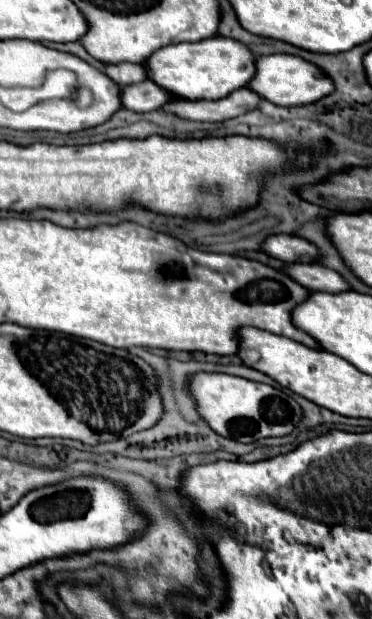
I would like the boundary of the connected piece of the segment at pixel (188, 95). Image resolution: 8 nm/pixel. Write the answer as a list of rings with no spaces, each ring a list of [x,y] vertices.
[[[210,37],[198,43],[180,43],[180,45],[166,45],[148,57],[142,63],[148,69],[148,79],[158,87],[166,89],[172,97],[184,101],[200,101],[200,99],[220,99],[228,93],[244,87],[256,67],[252,51],[234,39],[226,37]]]

